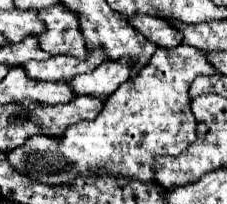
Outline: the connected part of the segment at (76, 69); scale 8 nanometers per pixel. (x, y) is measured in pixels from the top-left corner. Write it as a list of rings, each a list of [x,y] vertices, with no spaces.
[[[94,51],[88,53],[86,61],[78,61],[76,57],[70,55],[54,55],[46,61],[32,61],[32,63],[24,63],[24,71],[30,79],[36,81],[70,81],[80,73],[92,73],[100,61],[104,61],[104,53],[102,51]]]

